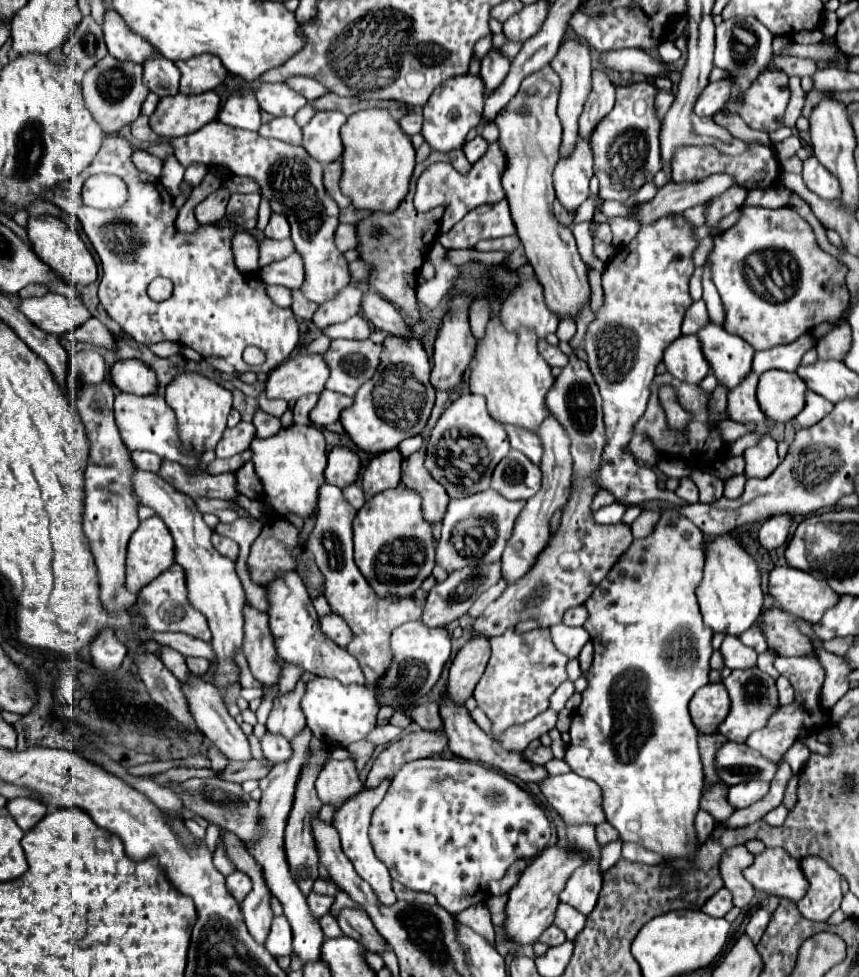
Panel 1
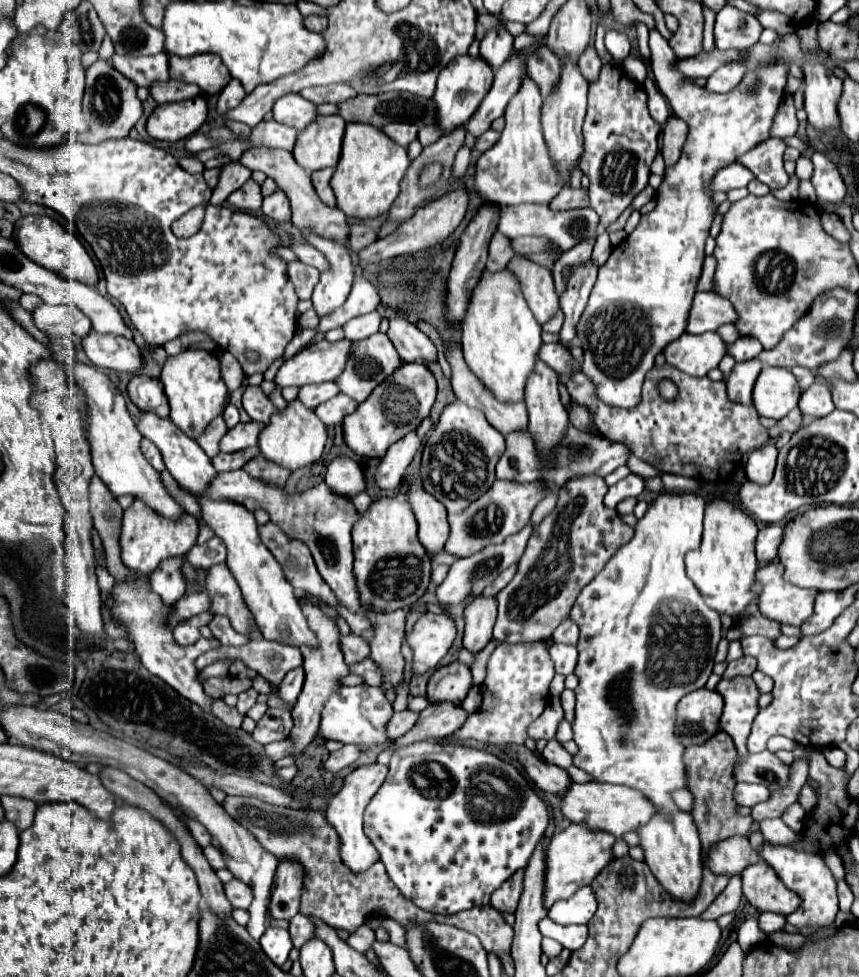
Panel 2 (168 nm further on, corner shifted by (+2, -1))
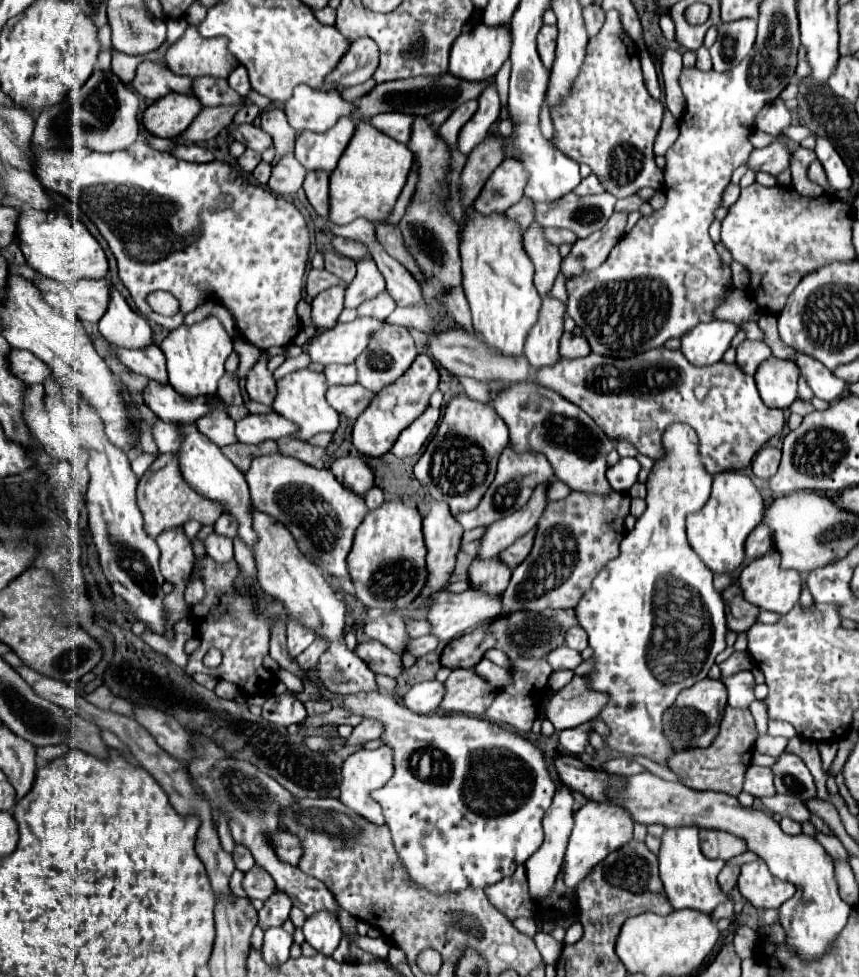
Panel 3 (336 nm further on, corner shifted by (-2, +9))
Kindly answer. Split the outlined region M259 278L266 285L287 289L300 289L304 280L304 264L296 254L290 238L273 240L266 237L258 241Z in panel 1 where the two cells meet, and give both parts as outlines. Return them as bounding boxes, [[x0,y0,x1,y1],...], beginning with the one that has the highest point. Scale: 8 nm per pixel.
[[258,237,296,268],[258,252,304,289]]

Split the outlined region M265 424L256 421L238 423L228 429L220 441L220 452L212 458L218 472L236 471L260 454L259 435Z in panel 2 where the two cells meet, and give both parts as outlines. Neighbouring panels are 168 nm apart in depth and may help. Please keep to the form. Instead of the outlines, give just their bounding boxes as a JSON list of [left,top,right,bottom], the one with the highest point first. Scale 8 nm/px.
[[220,421,265,453],[212,446,260,472]]

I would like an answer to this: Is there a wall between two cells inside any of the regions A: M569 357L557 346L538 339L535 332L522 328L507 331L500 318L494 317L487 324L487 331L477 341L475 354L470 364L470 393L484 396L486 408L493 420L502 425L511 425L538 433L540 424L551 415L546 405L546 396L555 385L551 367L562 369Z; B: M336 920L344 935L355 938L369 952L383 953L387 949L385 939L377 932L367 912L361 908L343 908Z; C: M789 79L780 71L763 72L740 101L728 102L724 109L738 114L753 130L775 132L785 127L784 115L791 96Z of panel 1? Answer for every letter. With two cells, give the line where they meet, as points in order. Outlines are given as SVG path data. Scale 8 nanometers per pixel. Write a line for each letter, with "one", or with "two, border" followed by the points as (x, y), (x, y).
A: two, border (538, 339), (536, 342), (538, 353), (550, 367)
B: one
C: one

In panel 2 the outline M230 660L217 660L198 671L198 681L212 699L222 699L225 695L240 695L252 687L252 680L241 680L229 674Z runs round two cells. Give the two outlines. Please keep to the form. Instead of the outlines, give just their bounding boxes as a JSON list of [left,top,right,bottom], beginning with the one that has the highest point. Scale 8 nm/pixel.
[[198,660,230,684],[204,676,252,699]]

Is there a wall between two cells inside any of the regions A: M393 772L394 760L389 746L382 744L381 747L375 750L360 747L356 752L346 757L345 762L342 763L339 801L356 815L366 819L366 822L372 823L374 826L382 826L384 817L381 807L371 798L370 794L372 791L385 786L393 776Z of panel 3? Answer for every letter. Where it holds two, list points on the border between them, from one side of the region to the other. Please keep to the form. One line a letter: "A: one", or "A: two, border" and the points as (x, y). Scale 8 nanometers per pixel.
A: one

